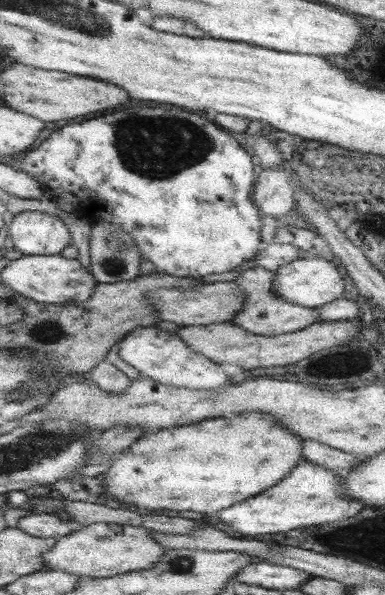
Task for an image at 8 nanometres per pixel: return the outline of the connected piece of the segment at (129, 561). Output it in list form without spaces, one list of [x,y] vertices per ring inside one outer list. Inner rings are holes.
[[[99,523],[80,527],[62,539],[54,549],[44,553],[50,570],[66,571],[84,578],[108,578],[117,574],[152,568],[165,555],[166,549],[147,527]]]

